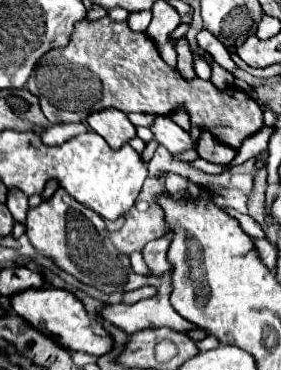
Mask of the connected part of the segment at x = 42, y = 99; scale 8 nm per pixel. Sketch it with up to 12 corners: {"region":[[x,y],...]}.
{"region":[[83,19],[27,89],[51,123],[171,115],[235,151],[263,111],[183,79],[147,33]]}

